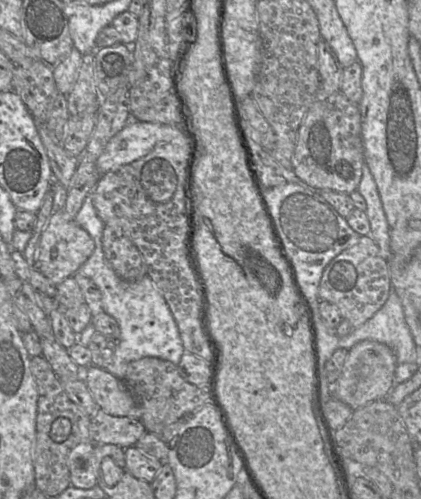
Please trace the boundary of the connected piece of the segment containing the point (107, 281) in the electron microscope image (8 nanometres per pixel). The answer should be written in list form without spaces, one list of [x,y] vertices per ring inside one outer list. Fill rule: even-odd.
[[[92,194],[84,199],[74,221],[94,241],[92,254],[80,266],[78,272],[95,283],[101,292],[103,312],[112,316],[120,328],[115,353],[103,369],[122,380],[127,365],[143,357],[156,357],[178,365],[185,349],[168,304],[148,276],[135,282],[125,281],[116,275],[106,261],[102,249],[104,223],[98,217],[92,201]]]

